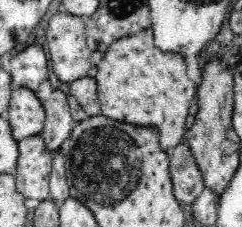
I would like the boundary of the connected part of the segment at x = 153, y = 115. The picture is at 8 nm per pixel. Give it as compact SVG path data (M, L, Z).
M151 27L142 30L139 34L120 38L112 43L104 52L102 61L98 64L97 95L100 101L101 114L105 117L124 122L130 125L155 127L160 136L160 144L164 152L170 152L174 146L184 141L186 118L188 110L194 102L197 88L188 77L185 58L180 54L163 52L153 40Z

